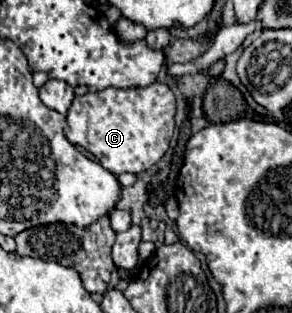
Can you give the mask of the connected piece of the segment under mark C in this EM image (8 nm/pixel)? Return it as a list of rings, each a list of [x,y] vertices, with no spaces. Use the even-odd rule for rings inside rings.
[[[157,80],[141,88],[105,88],[101,92],[75,96],[67,112],[67,126],[65,126],[69,142],[91,152],[101,164],[109,164],[107,170],[113,174],[123,174],[123,172],[139,174],[149,170],[167,152],[173,130],[175,130],[175,94],[167,84]]]

